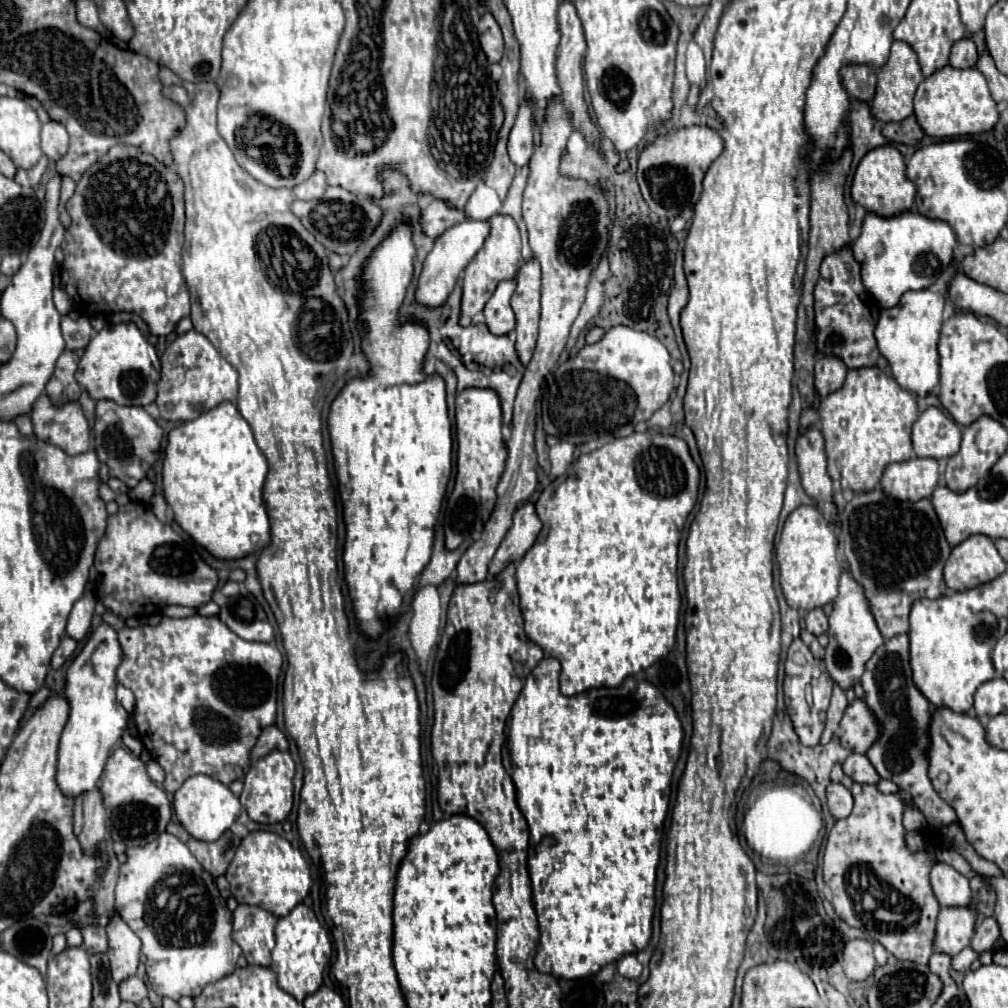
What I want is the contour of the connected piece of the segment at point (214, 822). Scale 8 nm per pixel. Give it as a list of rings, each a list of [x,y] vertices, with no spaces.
[[[195,775],[183,783],[183,787],[175,793],[173,809],[179,819],[179,823],[185,827],[185,831],[199,839],[199,841],[217,841],[241,815],[243,805],[239,797],[221,781],[209,777],[209,775]]]

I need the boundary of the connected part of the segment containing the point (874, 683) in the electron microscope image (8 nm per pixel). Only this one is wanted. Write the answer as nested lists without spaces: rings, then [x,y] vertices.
[[[895,635],[885,641],[885,647],[879,647],[875,655],[867,661],[861,685],[865,689],[865,703],[871,707],[875,721],[881,727],[879,739],[867,749],[867,759],[877,769],[883,779],[893,781],[901,791],[909,793],[915,807],[927,817],[927,821],[935,827],[945,827],[957,823],[955,809],[941,799],[941,795],[933,789],[929,779],[929,723],[931,723],[931,705],[921,695],[911,679],[909,669],[909,637]]]

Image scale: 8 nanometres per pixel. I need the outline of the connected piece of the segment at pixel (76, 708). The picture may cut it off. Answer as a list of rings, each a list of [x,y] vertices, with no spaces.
[[[101,623],[87,639],[79,657],[73,659],[67,669],[65,697],[69,699],[71,713],[69,721],[61,733],[59,757],[57,757],[57,787],[69,799],[93,791],[99,783],[99,777],[105,767],[105,759],[111,753],[111,747],[123,735],[135,735],[135,727],[129,723],[129,713],[115,699],[115,669],[121,663],[121,647],[117,633],[111,625]]]

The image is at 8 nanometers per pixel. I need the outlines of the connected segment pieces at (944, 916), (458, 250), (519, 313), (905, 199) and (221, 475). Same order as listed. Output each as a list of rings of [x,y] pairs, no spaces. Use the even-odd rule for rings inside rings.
[[[941,907],[937,917],[937,933],[935,933],[935,951],[957,955],[963,951],[977,923],[977,909],[967,907]]]
[[[473,219],[457,223],[455,227],[449,227],[443,235],[439,235],[439,239],[435,239],[433,249],[423,263],[423,273],[419,277],[419,287],[415,293],[417,301],[423,305],[431,305],[431,307],[443,305],[443,301],[453,291],[459,273],[475,257],[475,253],[483,247],[487,235],[489,235],[489,223],[487,221],[473,221]]]
[[[533,257],[521,265],[517,273],[517,287],[511,297],[511,307],[517,317],[515,349],[523,365],[527,365],[529,359],[533,357],[533,349],[537,341],[539,311],[541,311],[539,289],[541,289],[541,267],[539,261]]]
[[[881,145],[871,149],[859,163],[853,185],[851,197],[855,203],[865,207],[869,213],[877,213],[883,217],[897,217],[913,207],[915,199],[915,185],[905,177],[905,163],[901,153],[893,145]]]
[[[221,403],[201,417],[173,427],[163,457],[163,497],[173,509],[175,523],[217,559],[239,559],[269,543],[269,517],[261,489],[267,477],[267,459],[255,443],[249,423],[233,403]]]

